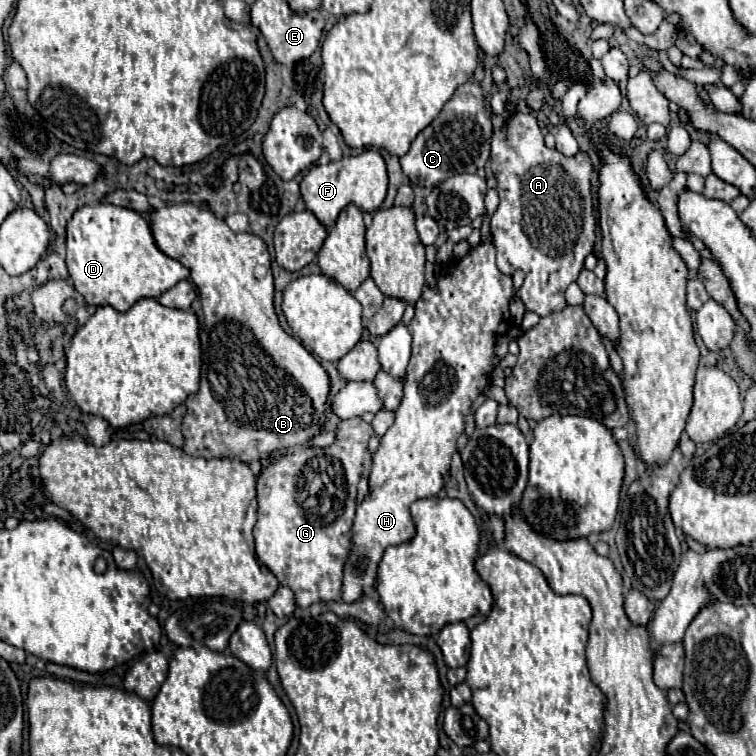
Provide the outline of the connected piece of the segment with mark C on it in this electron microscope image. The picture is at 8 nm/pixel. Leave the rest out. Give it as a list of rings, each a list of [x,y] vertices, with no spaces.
[[[469,81],[455,91],[453,99],[447,101],[439,117],[423,133],[417,135],[417,139],[411,143],[409,153],[403,155],[399,161],[403,173],[411,179],[413,185],[435,187],[439,181],[445,181],[451,175],[477,173],[477,169],[487,163],[489,151],[491,151],[491,117],[483,103],[481,85]]]

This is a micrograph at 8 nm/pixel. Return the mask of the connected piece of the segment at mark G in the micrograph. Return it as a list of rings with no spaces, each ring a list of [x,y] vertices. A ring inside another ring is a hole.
[[[361,417],[345,419],[337,425],[337,437],[327,447],[295,449],[289,455],[275,459],[267,471],[257,479],[257,523],[253,527],[255,551],[263,565],[279,579],[281,585],[293,589],[297,605],[307,607],[317,601],[341,601],[341,583],[345,559],[351,553],[351,525],[355,517],[355,497],[361,471],[371,465],[367,441],[371,425]]]

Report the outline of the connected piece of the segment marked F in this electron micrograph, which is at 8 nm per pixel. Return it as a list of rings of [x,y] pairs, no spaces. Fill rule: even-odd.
[[[363,151],[355,157],[343,157],[327,165],[313,165],[301,181],[301,199],[305,207],[329,229],[335,225],[337,215],[347,205],[357,205],[365,213],[373,213],[381,207],[387,193],[387,169],[385,161],[377,151]]]

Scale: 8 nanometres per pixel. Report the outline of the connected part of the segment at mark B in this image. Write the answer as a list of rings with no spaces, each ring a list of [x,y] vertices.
[[[169,203],[169,205],[163,205],[159,209],[153,209],[149,213],[149,225],[151,225],[151,233],[153,233],[153,239],[157,243],[157,247],[177,259],[179,263],[183,263],[185,267],[189,267],[190,275],[189,282],[193,283],[193,287],[199,291],[199,297],[194,300],[191,308],[197,315],[202,315],[203,305],[203,327],[201,328],[201,351],[203,351],[203,365],[201,365],[201,385],[199,385],[199,393],[195,393],[193,397],[189,397],[185,401],[187,405],[187,417],[183,421],[183,437],[185,437],[185,447],[183,451],[193,455],[193,457],[205,457],[205,459],[213,459],[213,457],[219,457],[219,459],[225,459],[225,457],[235,457],[235,459],[241,459],[241,461],[263,461],[267,459],[273,451],[283,451],[283,449],[289,449],[297,443],[305,443],[307,439],[311,439],[315,433],[321,431],[321,425],[323,425],[323,407],[325,407],[325,399],[327,399],[327,393],[329,393],[329,377],[325,373],[325,369],[319,365],[319,361],[299,343],[295,341],[293,337],[289,337],[281,325],[279,325],[279,319],[275,315],[275,309],[273,309],[273,275],[271,275],[271,257],[269,257],[269,251],[267,251],[267,245],[263,243],[263,239],[259,239],[257,235],[253,233],[233,233],[227,223],[217,217],[211,209],[207,207],[199,207],[199,205],[193,205],[193,203]]]

